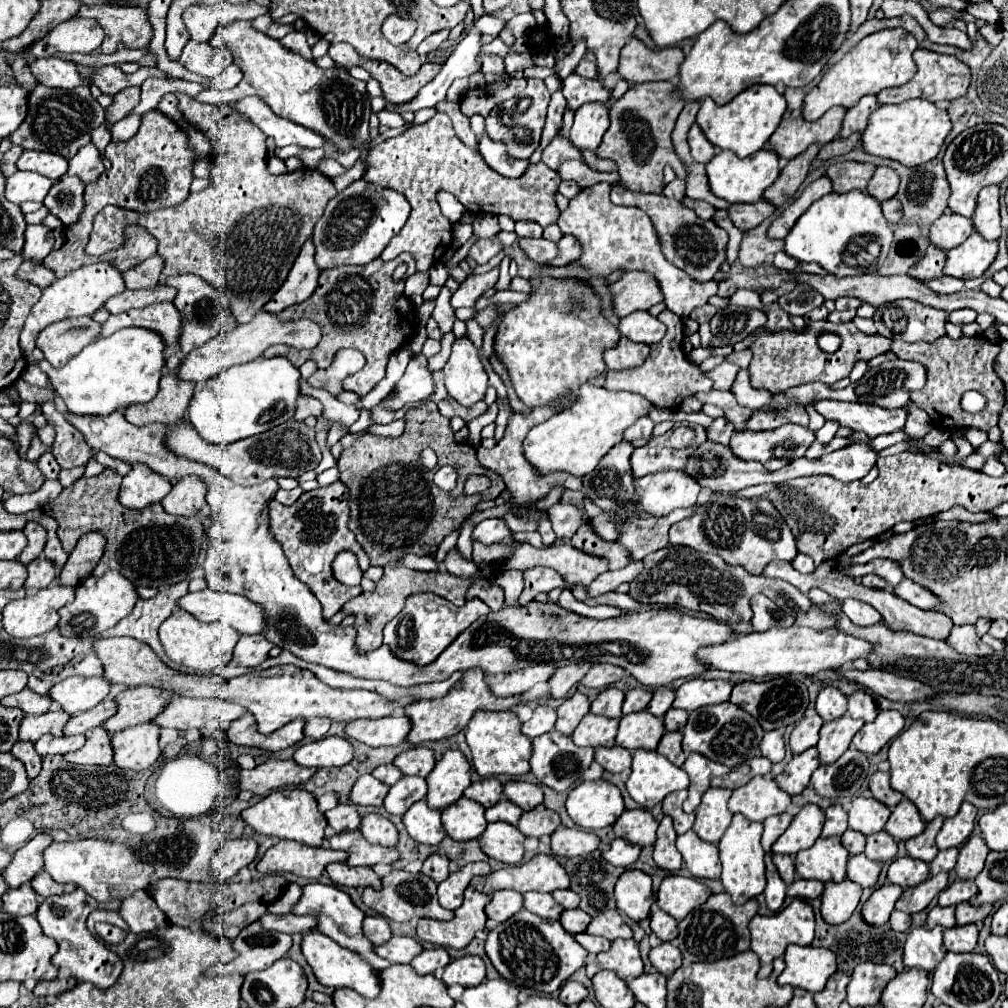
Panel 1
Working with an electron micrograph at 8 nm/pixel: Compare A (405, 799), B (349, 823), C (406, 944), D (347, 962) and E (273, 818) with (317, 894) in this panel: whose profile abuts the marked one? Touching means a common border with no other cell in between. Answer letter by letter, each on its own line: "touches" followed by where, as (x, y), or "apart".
A: apart
B: apart
C: touches (382, 957)
D: touches (348, 949)
E: apart

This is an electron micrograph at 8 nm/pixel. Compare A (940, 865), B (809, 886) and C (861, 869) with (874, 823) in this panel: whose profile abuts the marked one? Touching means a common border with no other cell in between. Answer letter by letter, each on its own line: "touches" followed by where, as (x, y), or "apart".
A: apart
B: apart
C: apart

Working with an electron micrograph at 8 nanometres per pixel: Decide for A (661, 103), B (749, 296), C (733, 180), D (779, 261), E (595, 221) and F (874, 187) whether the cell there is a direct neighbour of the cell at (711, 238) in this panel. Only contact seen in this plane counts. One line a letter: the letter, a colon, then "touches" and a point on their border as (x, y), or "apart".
A: touches (640, 191)
B: apart
C: apart
D: apart
E: touches (651, 224)
F: apart

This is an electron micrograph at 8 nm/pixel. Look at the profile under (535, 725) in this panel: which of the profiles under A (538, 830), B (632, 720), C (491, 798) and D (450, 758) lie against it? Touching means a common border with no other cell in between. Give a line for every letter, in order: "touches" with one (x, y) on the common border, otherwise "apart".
A: apart
B: apart
C: apart
D: apart

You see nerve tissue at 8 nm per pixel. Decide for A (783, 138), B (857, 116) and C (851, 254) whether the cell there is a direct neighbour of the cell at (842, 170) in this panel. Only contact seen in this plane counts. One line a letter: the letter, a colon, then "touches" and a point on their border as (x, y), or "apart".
A: apart
B: apart
C: touches (848, 191)

